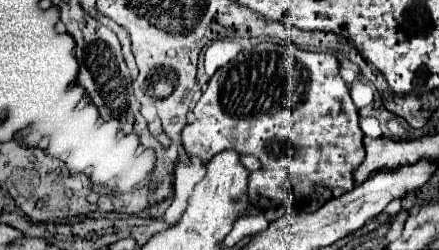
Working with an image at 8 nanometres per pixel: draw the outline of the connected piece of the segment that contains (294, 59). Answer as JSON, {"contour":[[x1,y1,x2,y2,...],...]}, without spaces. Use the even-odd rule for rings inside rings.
{"contour":[[258,43,244,49,210,77,208,89,194,107,194,115,196,121,182,131,188,155,208,163,216,153,236,149,242,155,256,155,262,161,264,169,250,173,248,181,250,203,258,209,282,205,290,191,288,187,314,187,320,183,326,187,342,187,348,192,354,187,352,171,364,159,364,133,358,125,358,109,350,99,350,89,340,77,340,63,332,53,312,53,278,43]]}

